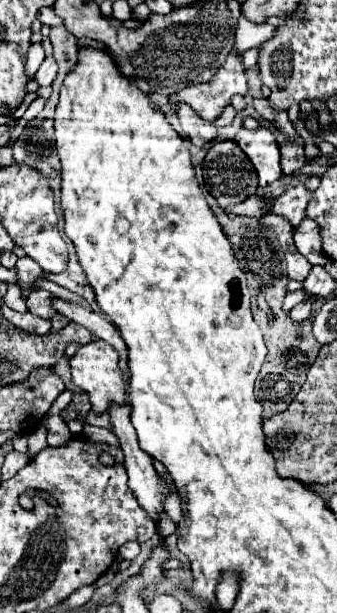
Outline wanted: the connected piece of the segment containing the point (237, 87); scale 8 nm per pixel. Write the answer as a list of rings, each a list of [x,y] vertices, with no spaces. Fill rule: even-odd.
[[[231,50],[225,64],[217,70],[217,74],[209,82],[179,90],[169,98],[169,104],[171,104],[171,110],[175,110],[179,102],[185,102],[203,120],[213,122],[223,114],[225,106],[231,104],[231,98],[235,94],[241,94],[241,96],[247,94],[247,78],[243,68],[243,54],[237,50]]]

